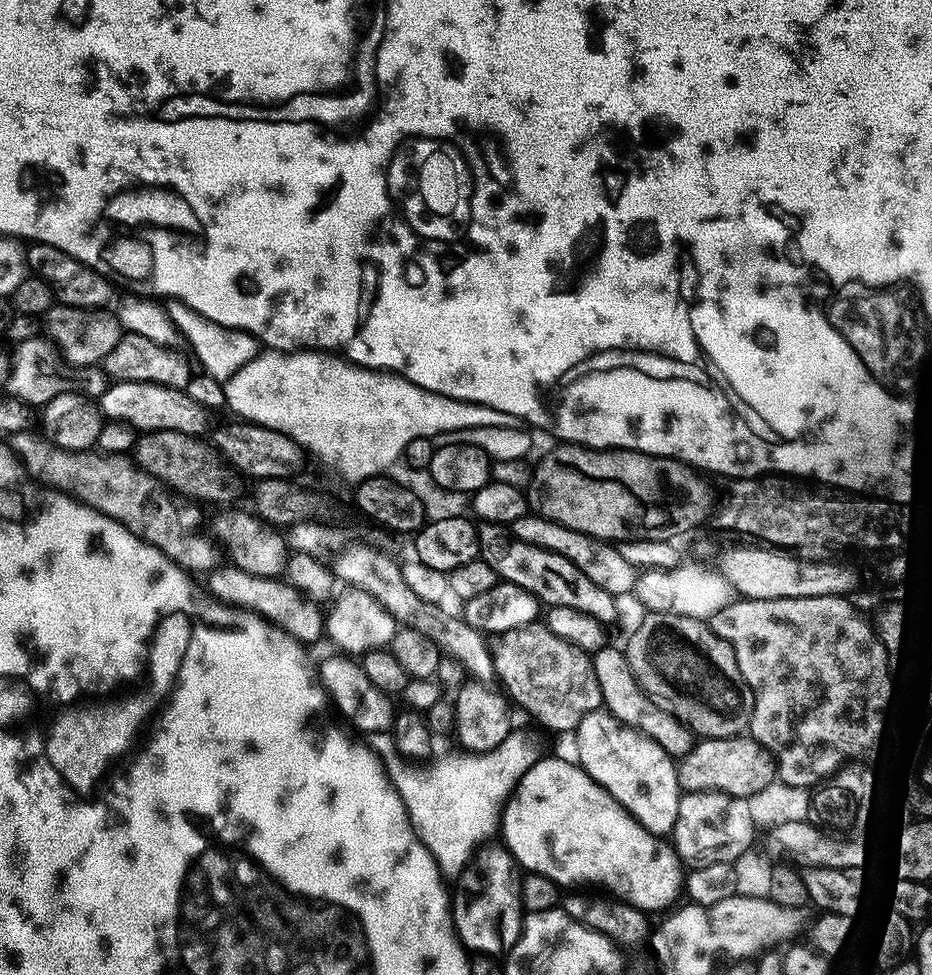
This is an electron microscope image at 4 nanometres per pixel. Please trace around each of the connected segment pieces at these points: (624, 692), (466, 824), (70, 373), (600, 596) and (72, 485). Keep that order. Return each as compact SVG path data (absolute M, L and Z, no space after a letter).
M601 646L595 649L590 660L603 707L612 715L613 719L619 720L628 728L635 728L637 732L658 742L658 746L665 748L669 755L682 756L686 754L694 745L692 731L677 723L670 714L666 714L661 708L654 706L633 679L629 657L623 651L620 653L618 649L608 647Z
M391 731L371 733L366 743L380 757L384 770L392 782L392 787L400 795L404 811L408 813L408 822L417 840L432 856L441 873L448 878L459 877L460 873L471 865L472 857L476 855L481 845L491 841L488 839L491 838L495 828L497 831L498 823L502 818L500 811L503 801L511 795L513 788L522 778L522 774L526 774L526 770L530 770L530 766L538 759L538 753L516 734L508 735L501 744L494 746L494 750L489 752L444 756L432 769L424 768L428 766L406 766L404 757L400 755L395 742L392 741Z
M40 334L28 341L17 343L10 352L6 381L7 395L29 406L43 406L46 402L50 402L50 398L73 390L89 398L98 398L107 390L109 383L103 367L93 366L83 370L73 370L71 367L62 366L56 347L52 345L51 340Z
M499 524L479 525L480 554L479 559L494 570L497 577L505 584L520 586L548 608L569 608L589 616L601 626L609 626L616 620L617 597L611 596L602 586L590 582L576 566L560 554L542 550L533 544L524 544L521 540L512 539L511 535Z
M36 430L14 432L7 437L6 443L13 456L20 461L20 467L31 479L45 488L55 488L73 496L78 502L114 518L126 530L133 532L140 540L162 550L178 567L189 574L207 574L217 567L217 547L207 535L203 536L202 524L188 528L178 528L178 518L166 498L173 493L165 488L159 480L146 474L127 455L106 456L102 452L89 450L71 452L54 446Z

